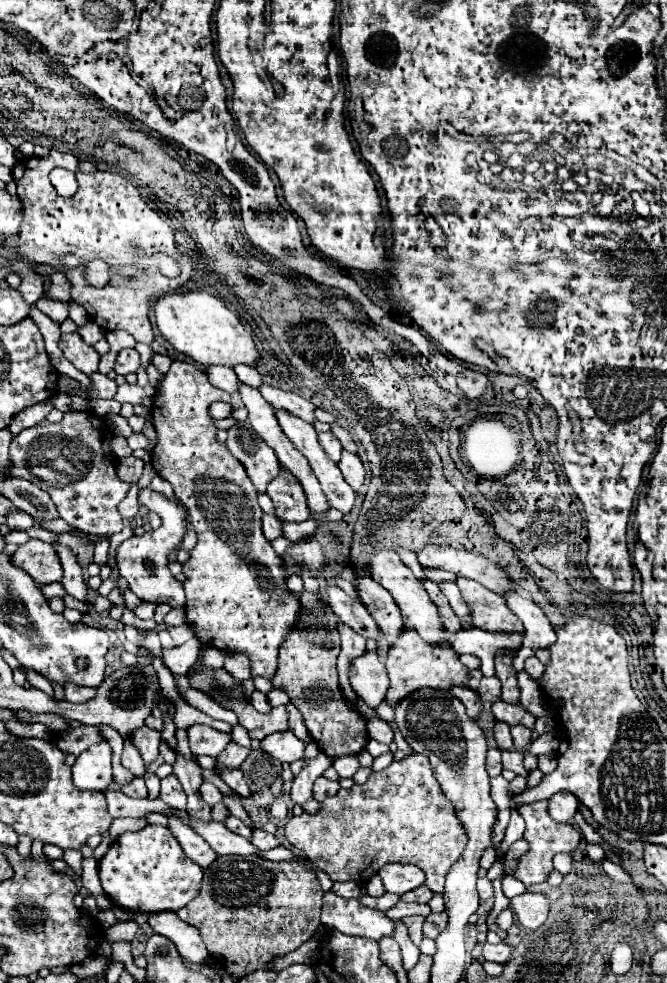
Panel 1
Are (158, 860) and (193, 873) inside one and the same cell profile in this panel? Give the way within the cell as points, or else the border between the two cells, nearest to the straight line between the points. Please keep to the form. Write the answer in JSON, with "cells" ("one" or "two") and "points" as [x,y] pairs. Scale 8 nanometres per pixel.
{"cells":"one","points":[[178,866]]}

